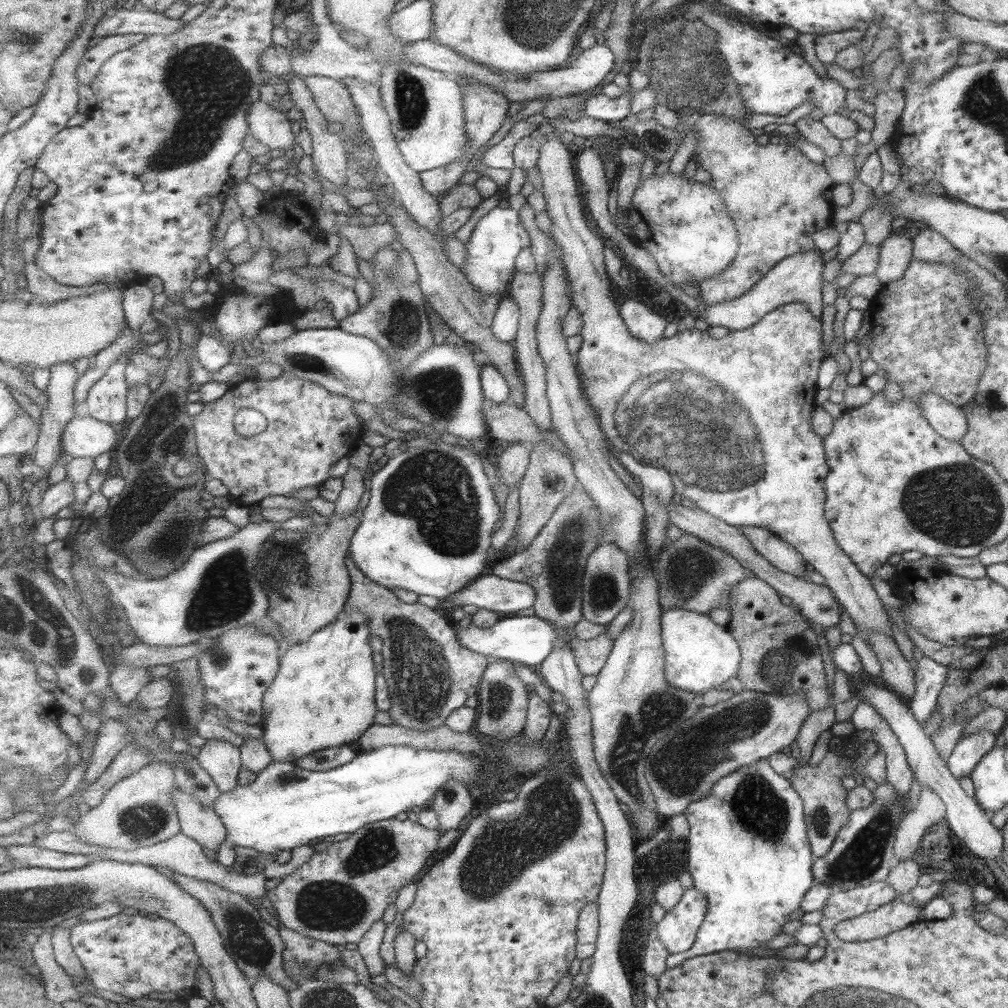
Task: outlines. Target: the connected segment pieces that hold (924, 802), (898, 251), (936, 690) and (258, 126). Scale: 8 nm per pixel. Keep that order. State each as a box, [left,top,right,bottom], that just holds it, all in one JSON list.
[[894,788,945,861],[875,231,913,285],[908,646,948,725],[249,99,296,150]]

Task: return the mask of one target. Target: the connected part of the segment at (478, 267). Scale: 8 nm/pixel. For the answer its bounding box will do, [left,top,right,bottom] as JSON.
[463,205,532,294]

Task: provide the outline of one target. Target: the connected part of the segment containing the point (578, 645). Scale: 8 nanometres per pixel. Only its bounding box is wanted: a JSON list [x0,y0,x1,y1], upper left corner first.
[573,634,614,676]

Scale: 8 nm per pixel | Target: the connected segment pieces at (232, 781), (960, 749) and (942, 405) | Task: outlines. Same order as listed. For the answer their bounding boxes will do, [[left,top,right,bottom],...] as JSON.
[[199,739,244,793],[947,731,997,778],[917,391,968,442]]

